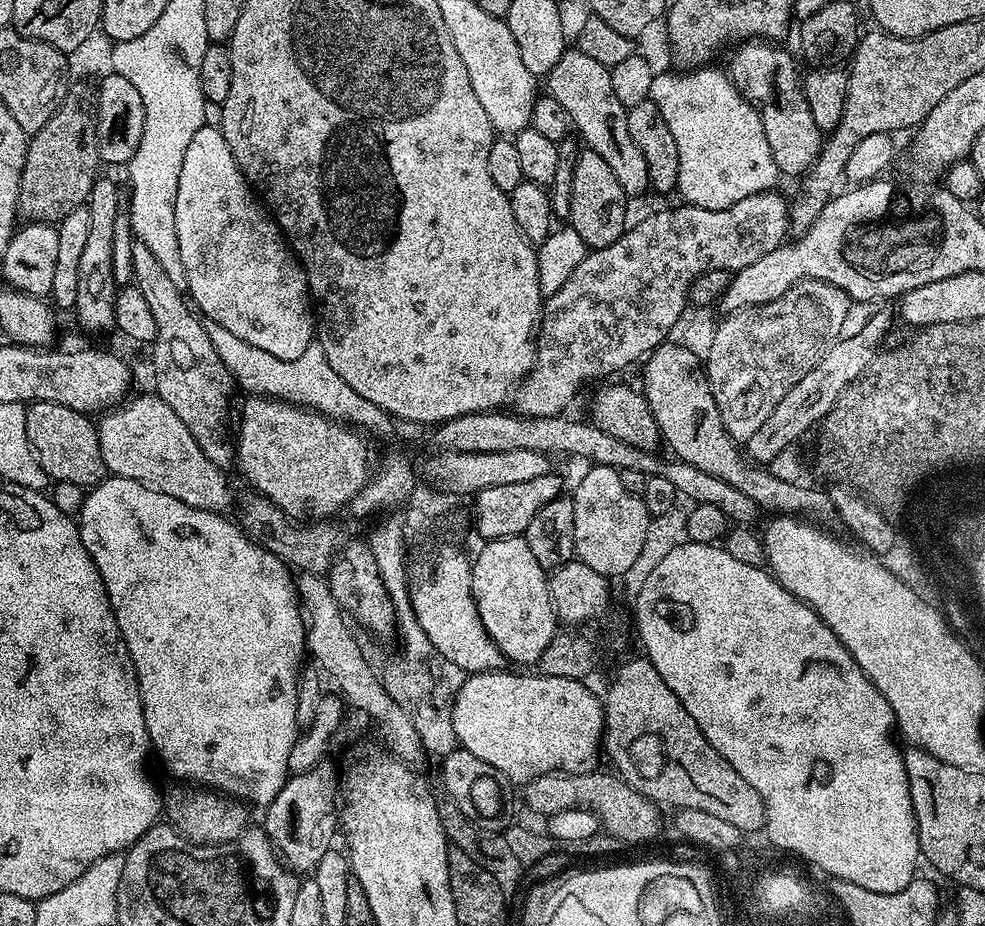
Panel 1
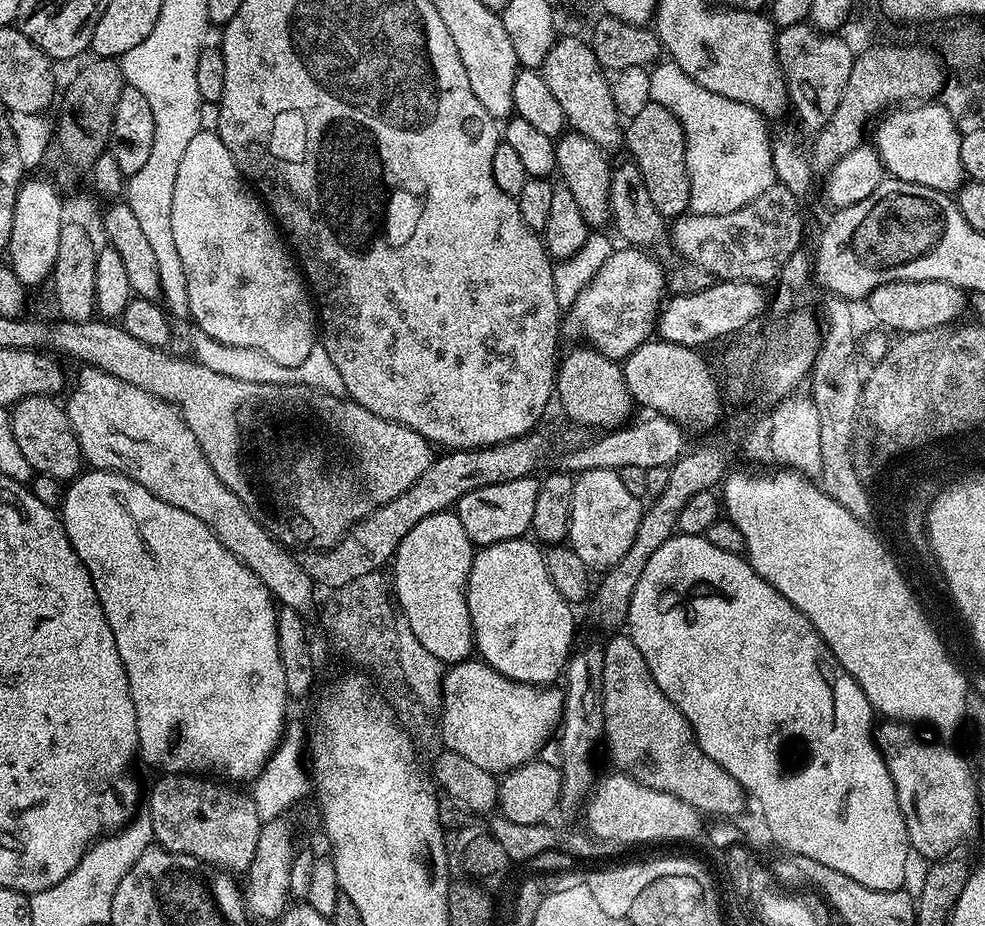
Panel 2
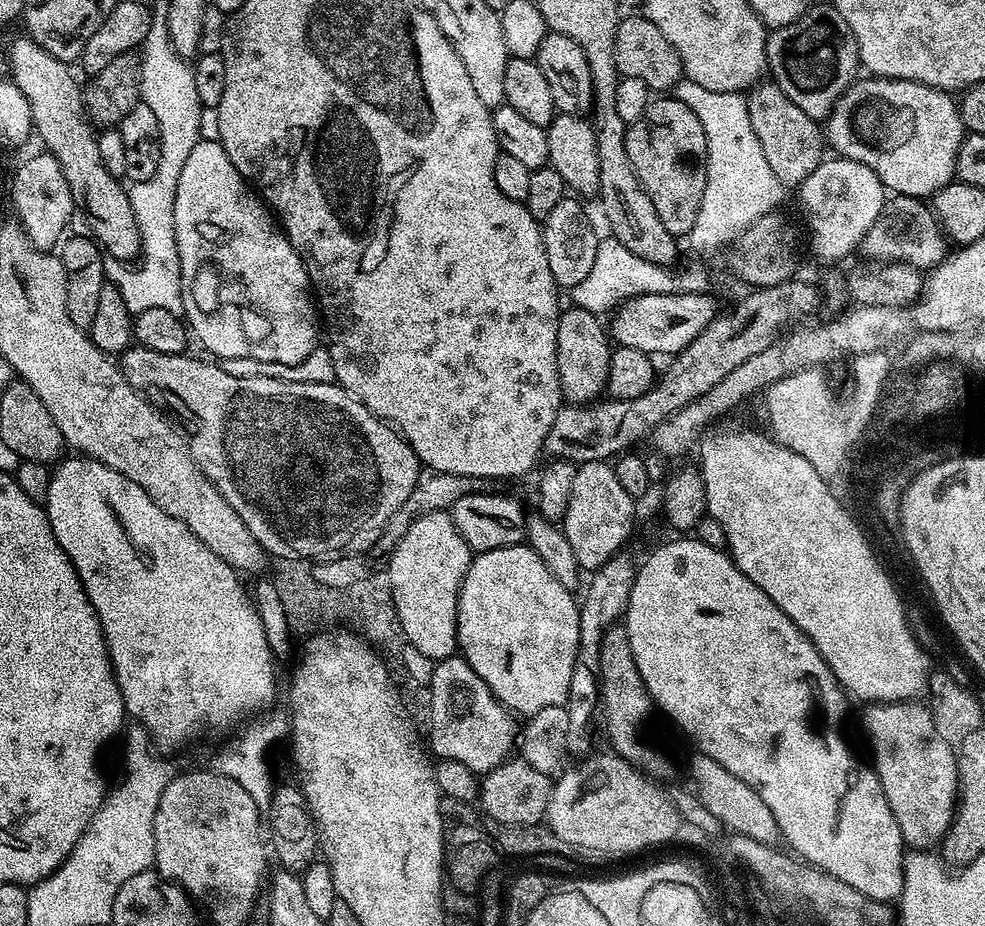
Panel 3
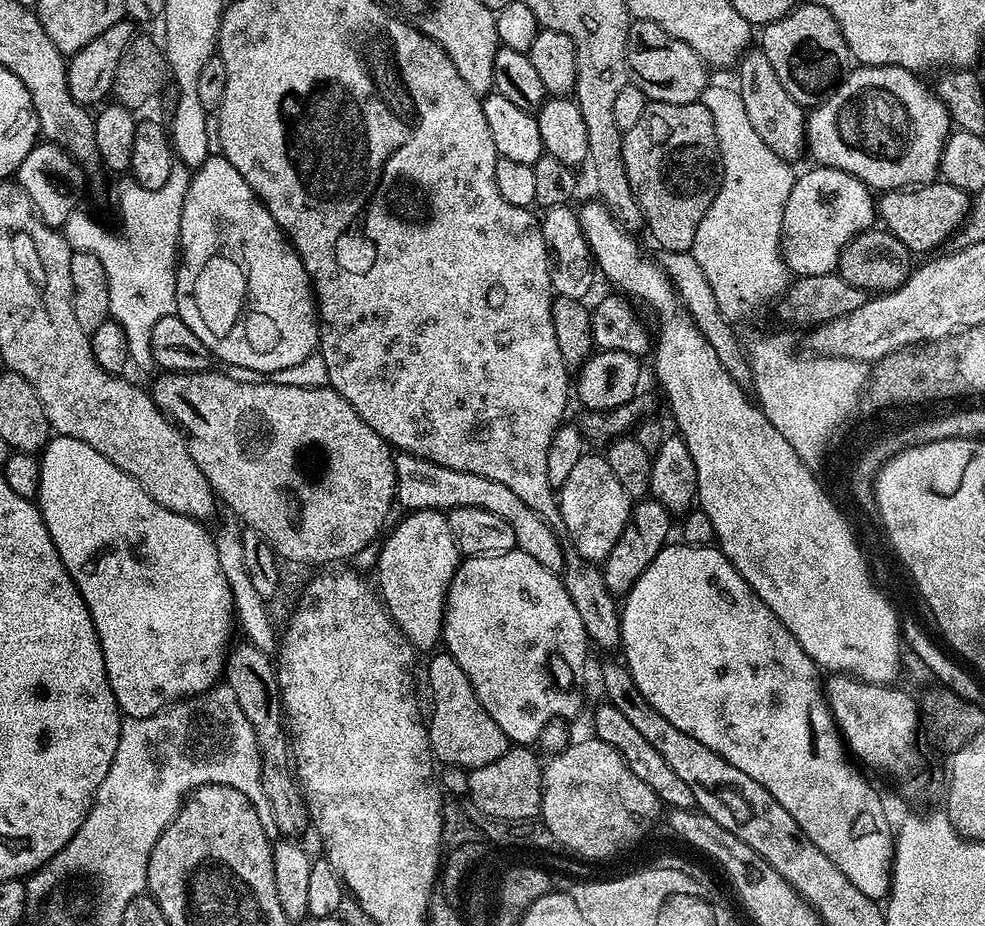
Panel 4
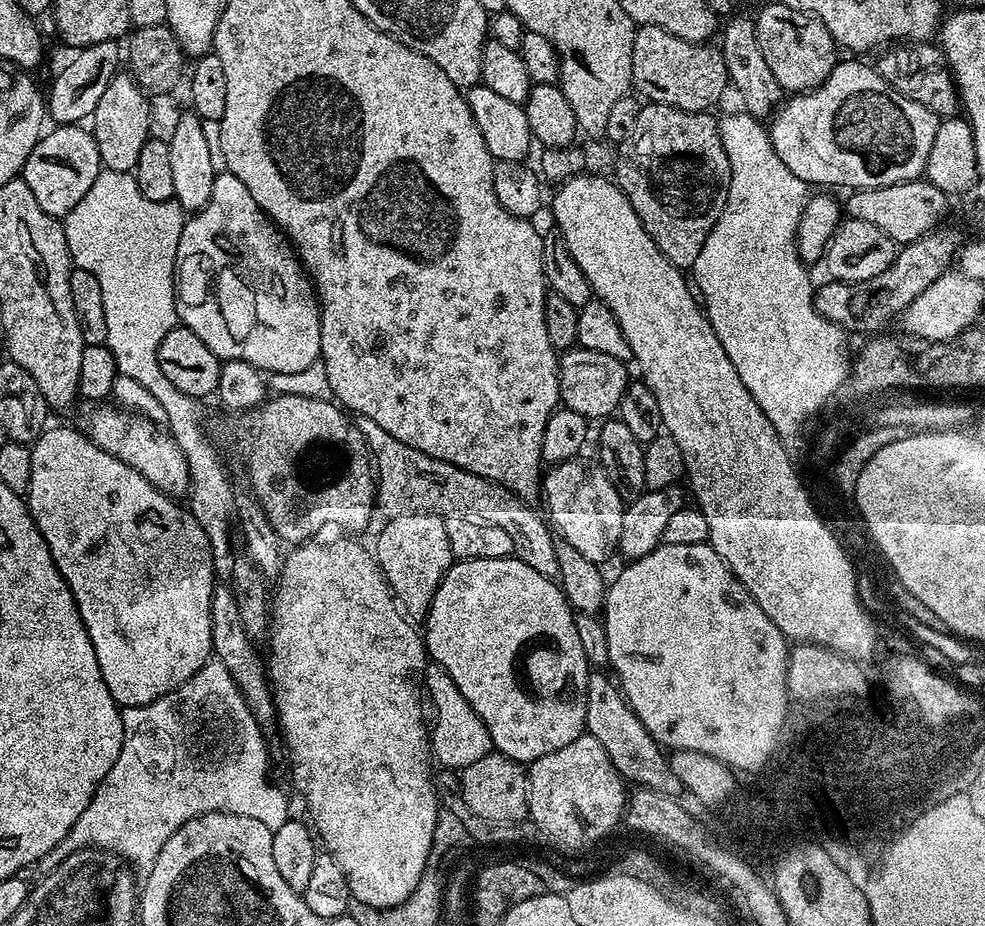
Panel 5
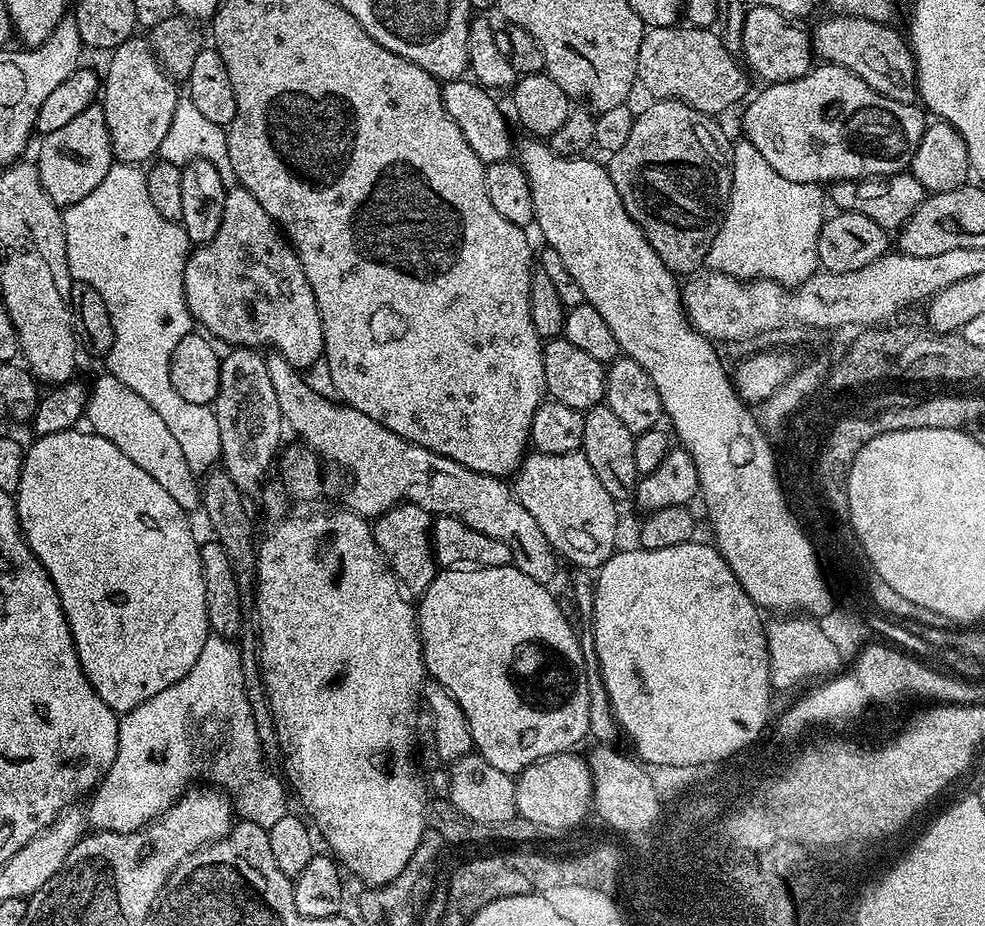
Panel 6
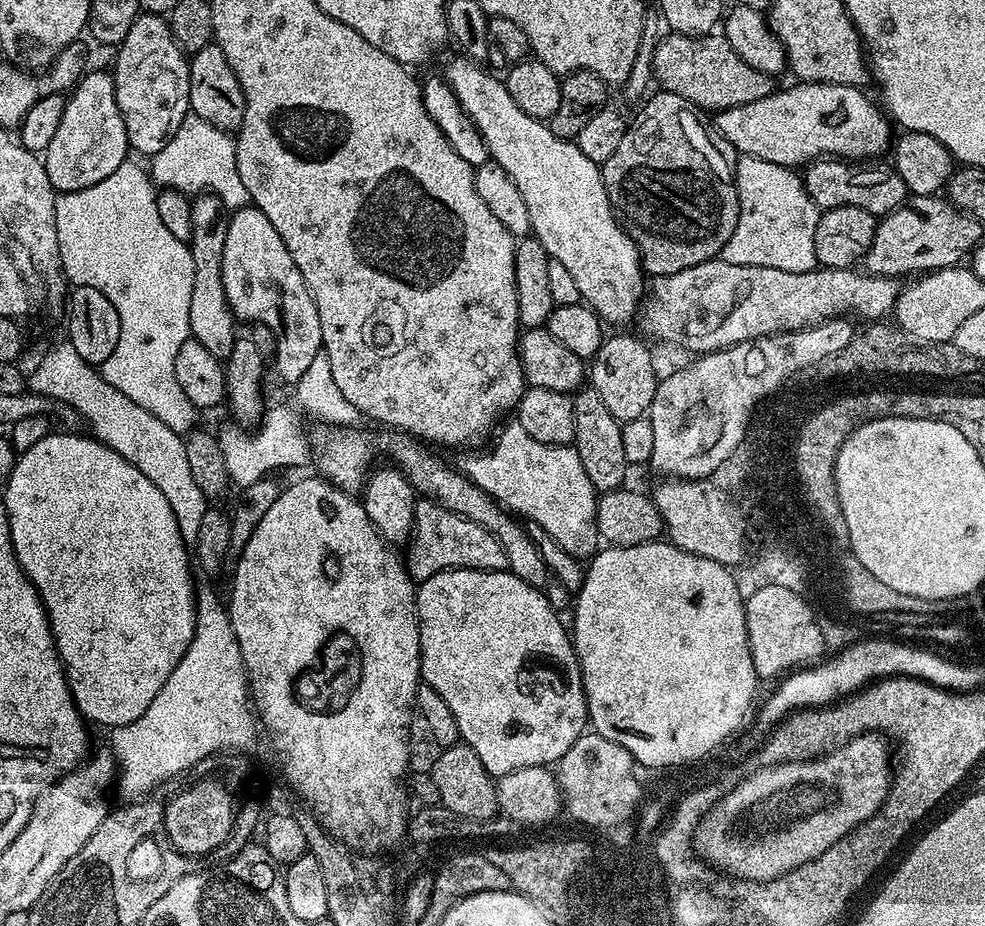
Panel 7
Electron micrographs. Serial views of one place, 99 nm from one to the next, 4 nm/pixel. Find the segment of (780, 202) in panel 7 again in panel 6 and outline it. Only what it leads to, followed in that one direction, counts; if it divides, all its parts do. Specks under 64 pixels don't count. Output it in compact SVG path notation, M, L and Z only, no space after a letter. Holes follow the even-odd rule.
M737 139L731 145L732 154L732 189L728 206L724 209L724 221L720 224L718 234L708 251L706 268L709 272L721 272L739 280L773 280L785 286L795 286L815 276L820 268L818 258L818 234L824 225L826 211L826 192L819 184L803 184L790 182L790 178L782 178L754 150L754 146L746 139Z

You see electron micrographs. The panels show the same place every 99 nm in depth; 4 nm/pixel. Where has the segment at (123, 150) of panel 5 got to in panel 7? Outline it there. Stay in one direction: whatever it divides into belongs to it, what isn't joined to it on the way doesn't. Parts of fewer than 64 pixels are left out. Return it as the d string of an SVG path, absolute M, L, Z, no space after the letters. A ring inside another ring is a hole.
M141 14L130 34L115 49L116 65L110 68L118 110L126 126L128 147L151 158L174 138L178 126L190 114L190 63L183 48L172 37L172 25L163 16Z

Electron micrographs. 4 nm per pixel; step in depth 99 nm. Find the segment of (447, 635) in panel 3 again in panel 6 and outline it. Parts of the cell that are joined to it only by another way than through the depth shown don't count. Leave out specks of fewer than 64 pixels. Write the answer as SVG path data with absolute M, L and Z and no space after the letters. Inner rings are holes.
M401 502L389 508L373 521L372 536L376 548L383 554L400 586L414 598L427 590L436 577L438 565L433 554L431 542L431 513L407 502Z

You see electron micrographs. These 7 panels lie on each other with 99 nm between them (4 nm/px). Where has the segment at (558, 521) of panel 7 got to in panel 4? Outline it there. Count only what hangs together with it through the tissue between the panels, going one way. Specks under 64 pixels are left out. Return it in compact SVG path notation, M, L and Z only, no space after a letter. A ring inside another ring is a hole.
M585 454L578 458L574 471L559 485L558 499L560 513L569 530L568 538L582 558L603 562L614 549L614 544L628 522L628 516L634 507L633 497L622 490L618 478L614 478L614 470L610 470L607 459L603 455Z

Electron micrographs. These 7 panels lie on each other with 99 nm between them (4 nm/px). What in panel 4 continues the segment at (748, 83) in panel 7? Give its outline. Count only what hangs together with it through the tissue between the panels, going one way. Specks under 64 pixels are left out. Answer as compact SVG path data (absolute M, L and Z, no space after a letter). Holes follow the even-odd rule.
M633 19L628 25L628 71L631 83L637 84L649 101L661 100L667 104L695 104L703 97L704 90L710 83L710 68L704 63L704 59L694 54L694 50L686 46L686 42L666 34L662 26L645 20Z

